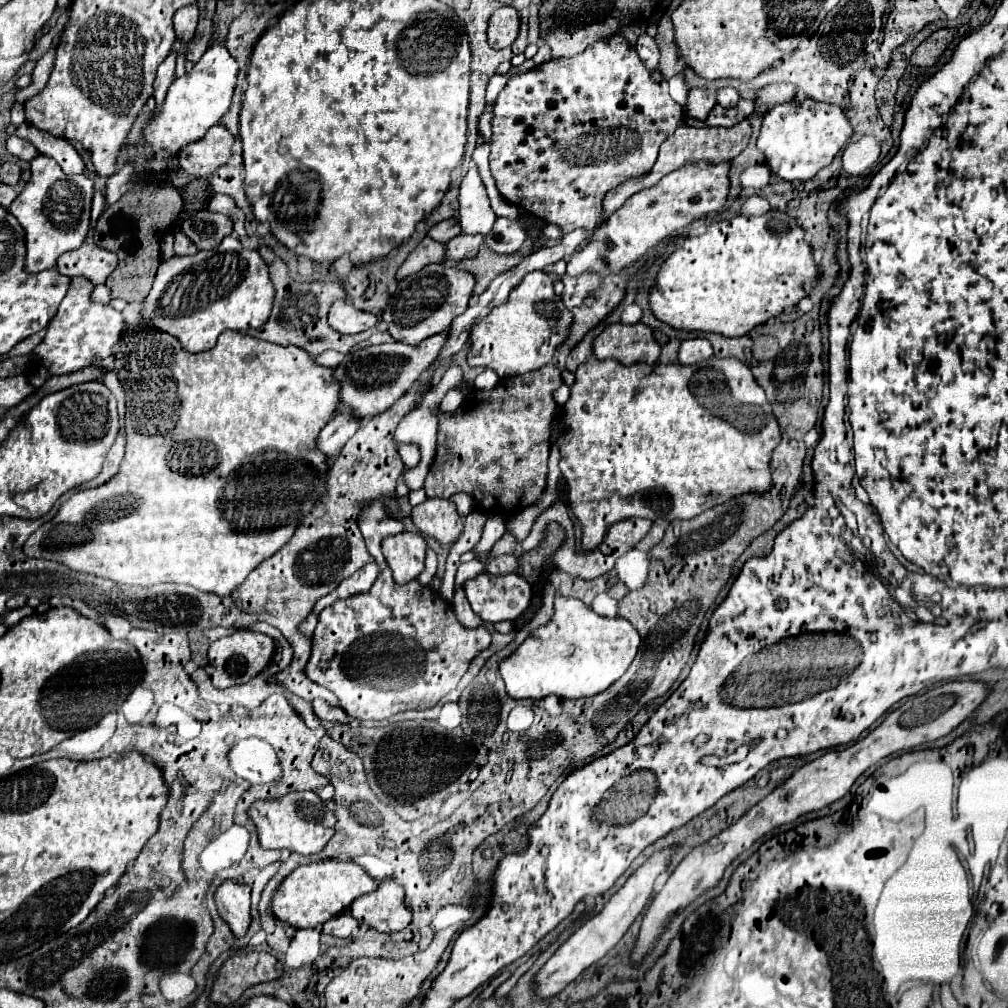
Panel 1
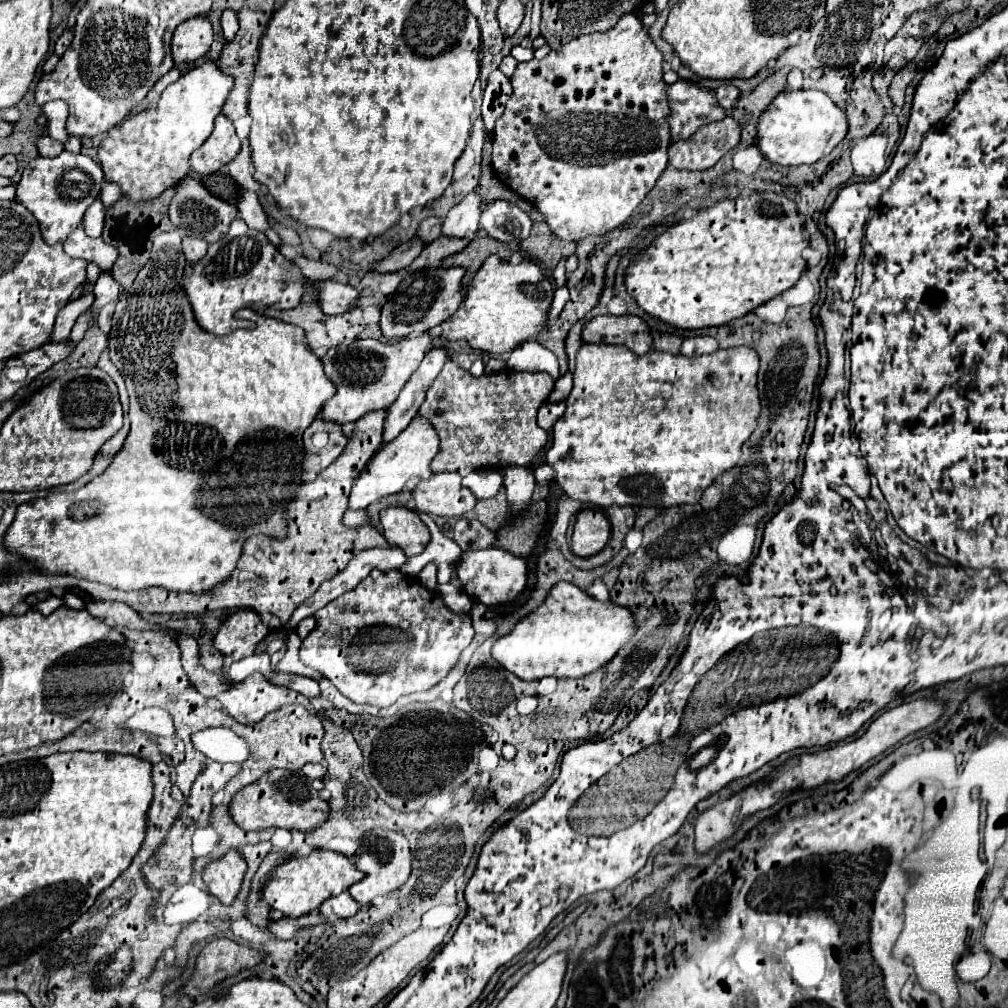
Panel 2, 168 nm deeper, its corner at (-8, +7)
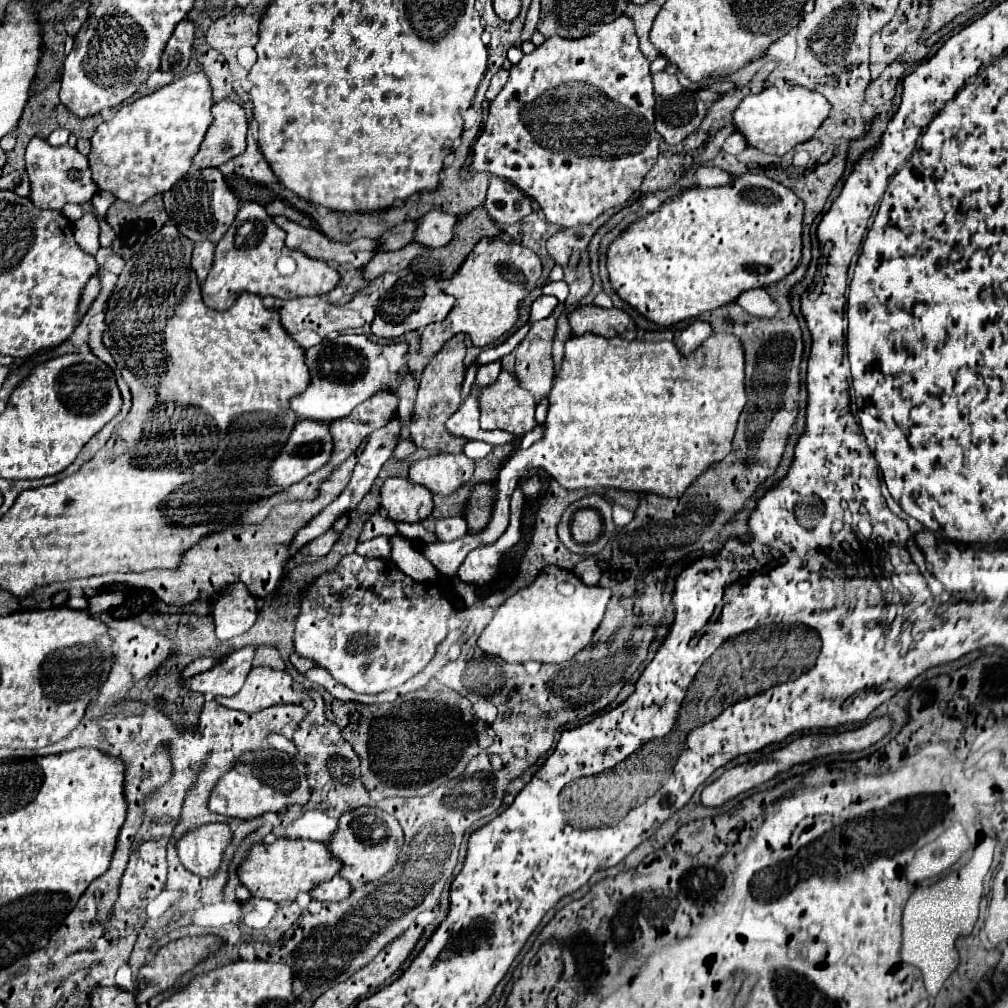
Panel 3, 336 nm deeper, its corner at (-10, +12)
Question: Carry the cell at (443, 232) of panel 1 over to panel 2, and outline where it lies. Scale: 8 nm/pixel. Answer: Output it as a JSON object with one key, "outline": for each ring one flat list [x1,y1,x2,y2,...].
{"outline":[[438,217,424,219,416,231,416,239,420,239,422,243,430,243,438,237,440,237,440,219]]}

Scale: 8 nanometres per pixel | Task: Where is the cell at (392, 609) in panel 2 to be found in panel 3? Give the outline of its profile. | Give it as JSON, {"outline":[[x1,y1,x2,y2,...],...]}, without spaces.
{"outline":[[356,552,350,554,350,556,344,556,340,566,336,568,336,572,332,574,324,574,322,578,318,578,314,582,314,586,308,586,304,592,302,592,302,608,300,608,300,614,296,616,296,632,294,632,294,650,298,656,304,656,304,658,310,658,314,660,318,666,322,666,324,670,330,672,330,676,348,686,350,690,354,692,362,692,362,694,380,694,384,690,392,690,400,684,404,684,406,680,410,680,412,676,420,674,428,662,436,656,438,652,438,644,446,640,450,628,448,628,448,622,450,618,454,618,454,608,452,604,448,602,448,598,444,598,444,594,434,586,434,584,428,584,428,582,412,582,412,578,408,578,406,574,402,574,398,570,398,566,392,566,392,560,370,560,370,558,362,558,358,556]]}

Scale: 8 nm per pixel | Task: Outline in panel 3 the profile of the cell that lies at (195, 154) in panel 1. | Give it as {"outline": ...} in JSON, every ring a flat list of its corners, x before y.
{"outline":[[222,100,212,106,214,122,194,156,198,168,216,168,246,150,246,116,242,106,232,100]]}

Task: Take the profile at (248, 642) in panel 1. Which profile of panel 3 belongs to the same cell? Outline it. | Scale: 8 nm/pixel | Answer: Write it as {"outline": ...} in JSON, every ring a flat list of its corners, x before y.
{"outline":[[242,584,230,586,226,592,220,594,218,600,214,600,212,618,216,624,218,640,232,640,234,636,248,632,254,626,258,618,256,598,248,594]]}

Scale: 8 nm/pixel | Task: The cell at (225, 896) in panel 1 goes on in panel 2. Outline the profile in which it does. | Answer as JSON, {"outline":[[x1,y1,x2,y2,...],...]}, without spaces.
{"outline":[[230,849,224,857,206,863,202,879,212,895,216,895,224,905,230,905,236,899,244,873,246,873,246,863,240,851]]}

